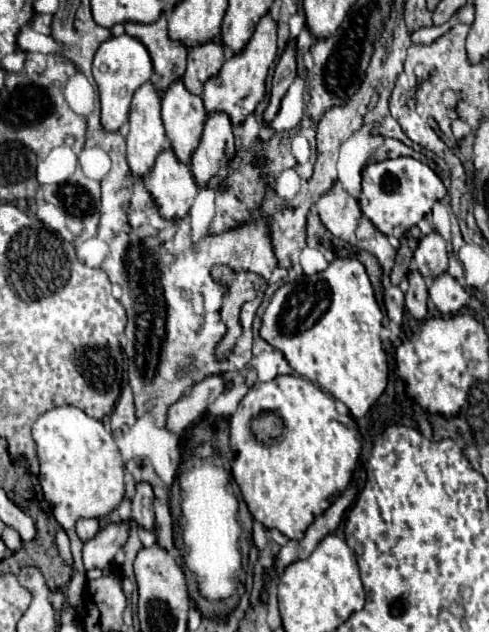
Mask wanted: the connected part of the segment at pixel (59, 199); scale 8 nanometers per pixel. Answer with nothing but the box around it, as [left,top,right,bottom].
[41,169,101,239]

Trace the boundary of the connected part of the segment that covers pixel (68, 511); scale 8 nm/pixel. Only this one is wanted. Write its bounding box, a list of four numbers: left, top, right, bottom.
[33,407,125,607]

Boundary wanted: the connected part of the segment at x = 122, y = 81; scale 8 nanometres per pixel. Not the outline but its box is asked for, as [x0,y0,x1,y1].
[93,33,153,131]

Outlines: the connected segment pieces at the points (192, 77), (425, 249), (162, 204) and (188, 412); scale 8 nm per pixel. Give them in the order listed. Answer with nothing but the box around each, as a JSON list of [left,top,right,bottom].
[[183,37,225,95],[410,233,447,281],[145,149,197,219],[167,375,225,433]]

